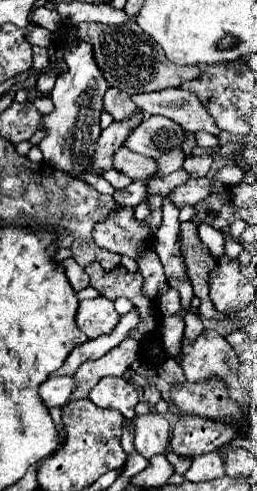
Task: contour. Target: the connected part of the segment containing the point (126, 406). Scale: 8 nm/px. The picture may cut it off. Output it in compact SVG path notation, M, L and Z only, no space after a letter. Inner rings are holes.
M103 377L89 393L89 399L93 399L97 407L121 411L127 421L135 417L135 405L139 403L135 387L121 377Z

